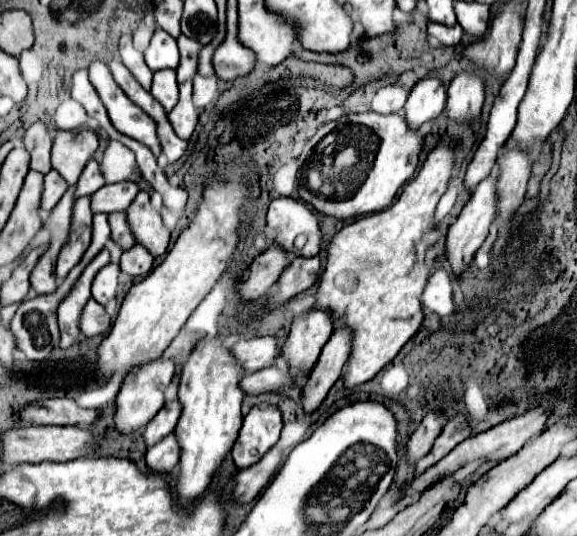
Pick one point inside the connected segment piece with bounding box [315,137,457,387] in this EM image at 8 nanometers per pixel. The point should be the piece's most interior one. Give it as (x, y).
(376, 272)

